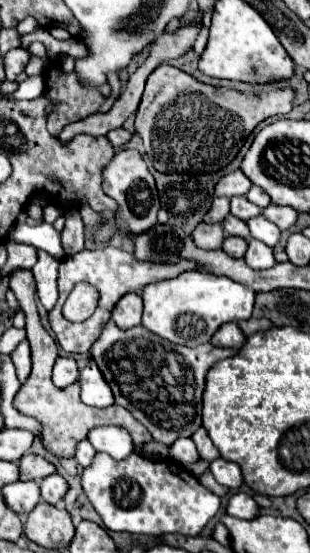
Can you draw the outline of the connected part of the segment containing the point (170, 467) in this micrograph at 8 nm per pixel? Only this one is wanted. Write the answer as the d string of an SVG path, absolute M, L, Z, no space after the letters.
M136 452L124 460L96 454L80 480L84 494L104 520L104 526L114 532L198 536L220 508L220 498L206 490L190 472L170 460L148 460Z

